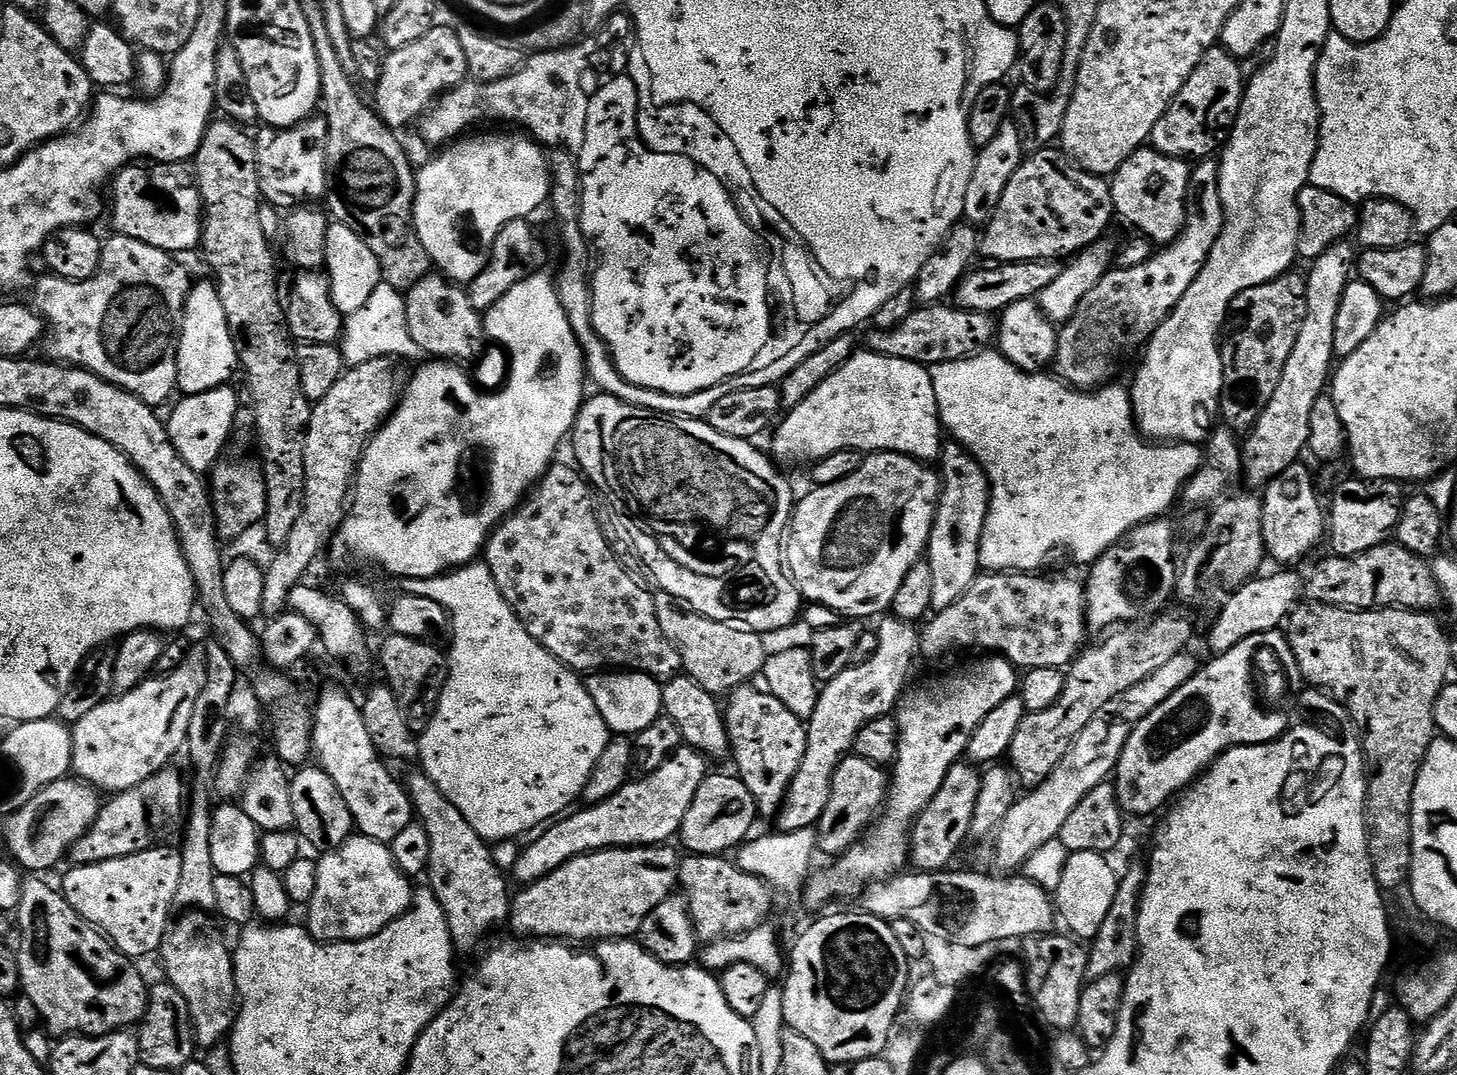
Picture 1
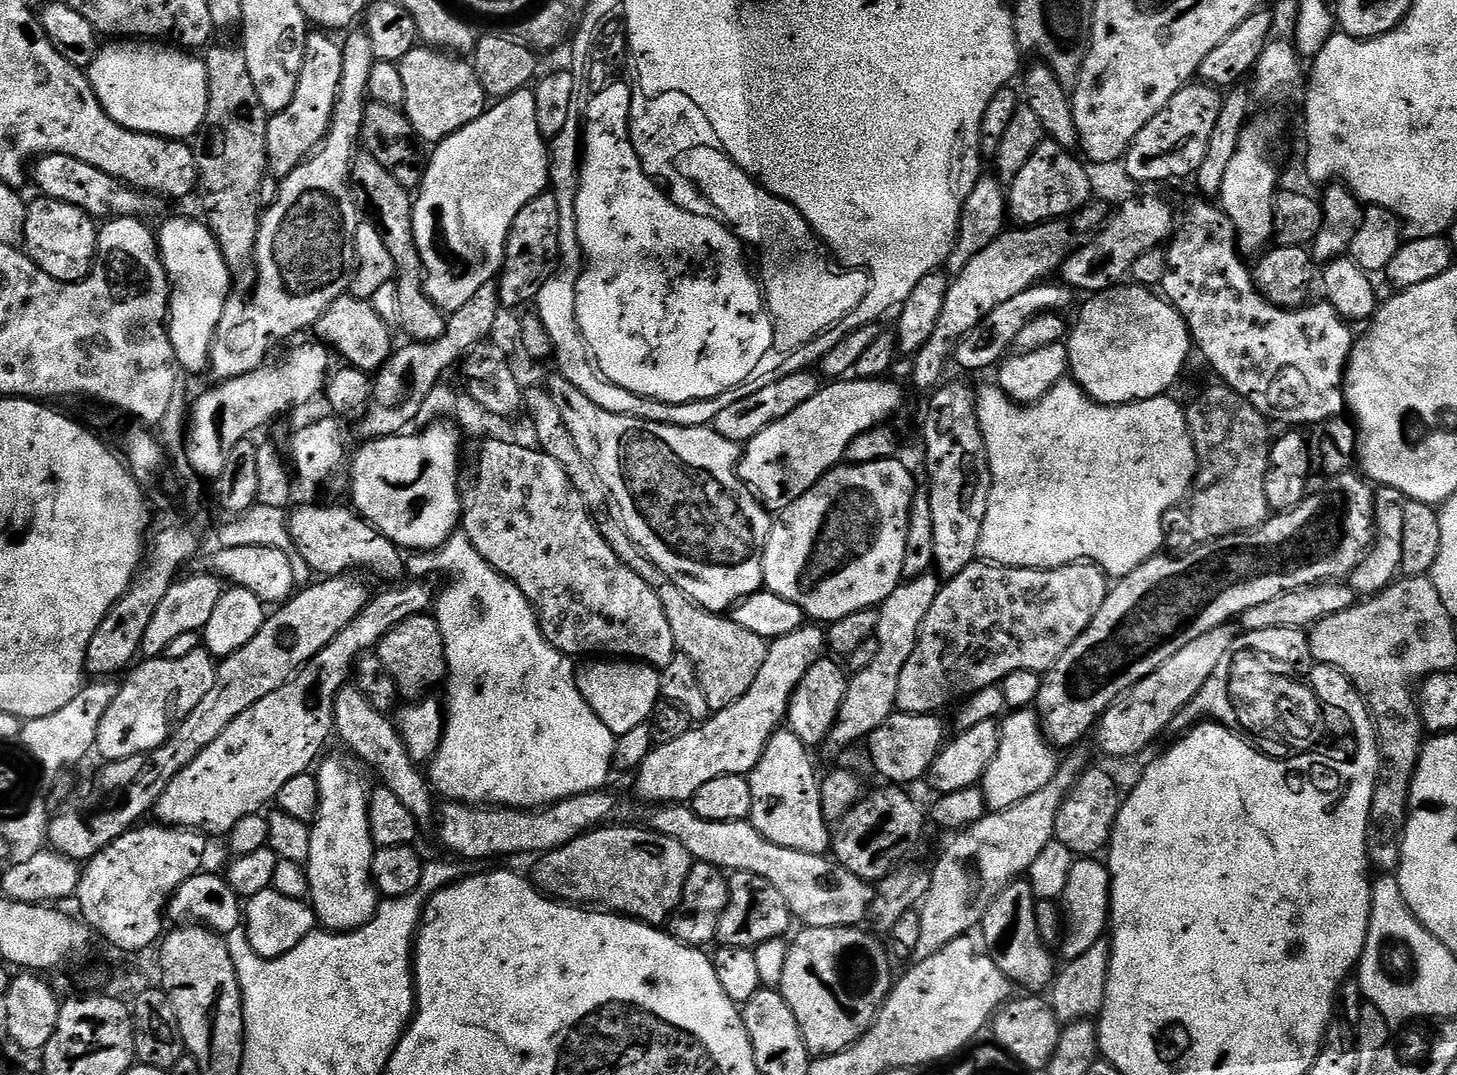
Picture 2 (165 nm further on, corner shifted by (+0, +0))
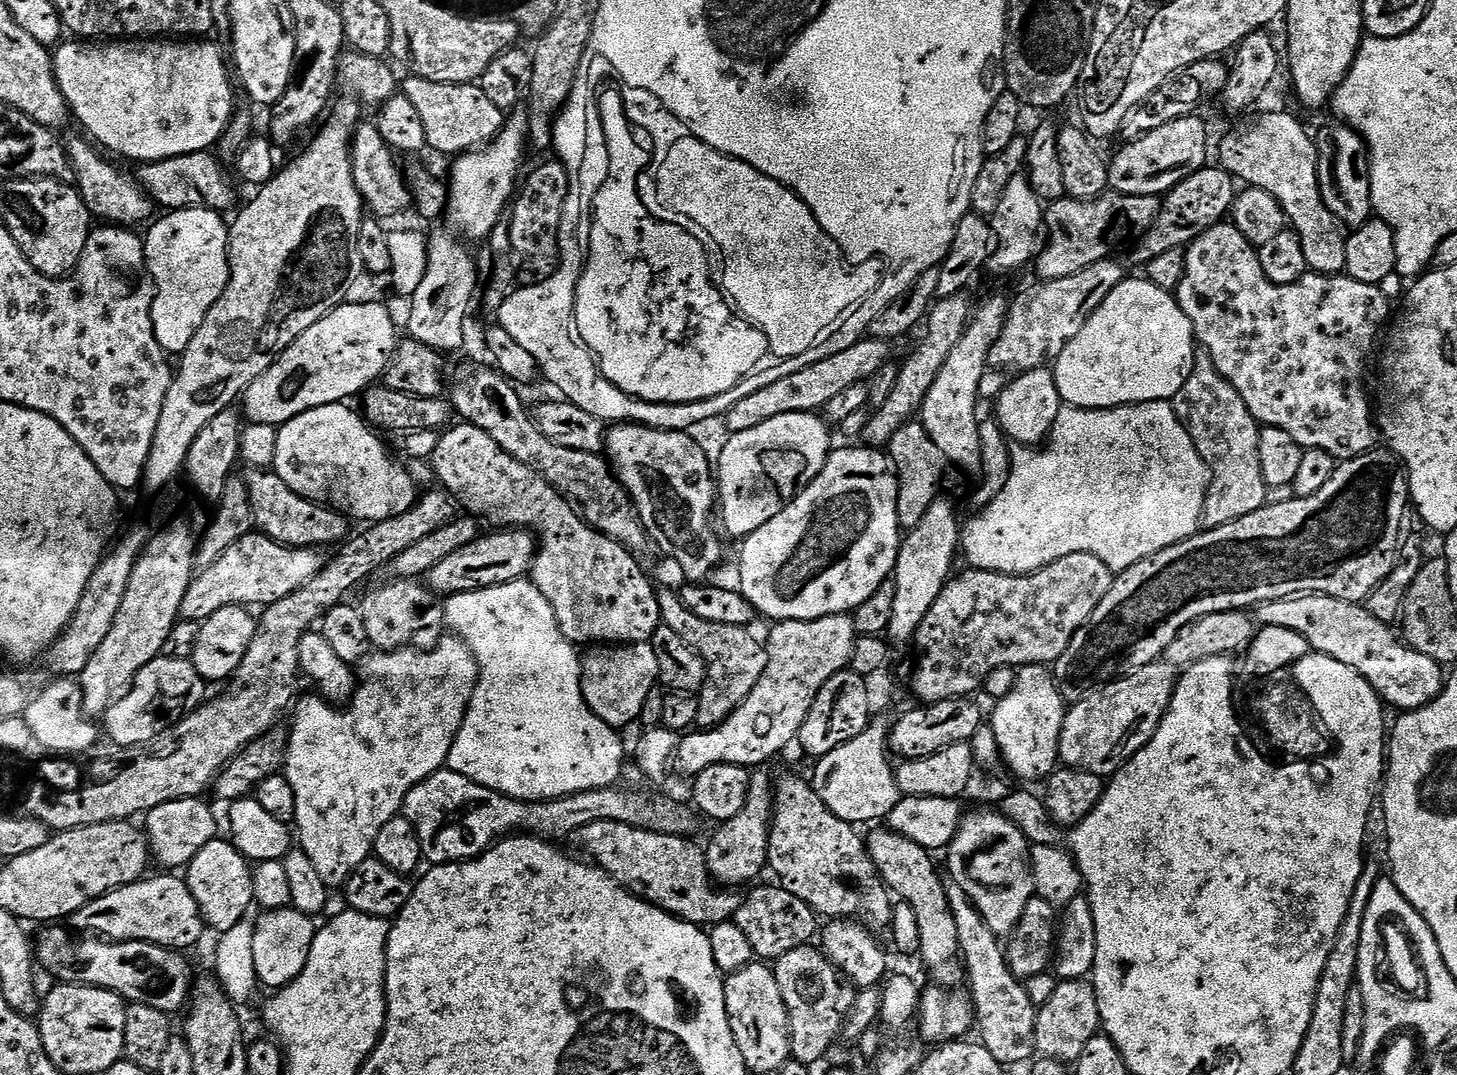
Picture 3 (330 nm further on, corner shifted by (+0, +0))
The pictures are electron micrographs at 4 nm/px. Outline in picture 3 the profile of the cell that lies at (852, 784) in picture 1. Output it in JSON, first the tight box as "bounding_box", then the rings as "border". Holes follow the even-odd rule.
{"bounding_box":[866,826,962,986],"border":[[[880,826],[877,832],[867,833],[866,843],[868,845],[868,857],[874,862],[878,874],[884,879],[884,883],[903,903],[914,910],[914,918],[918,918],[918,930],[920,931],[920,951],[919,959],[924,959],[924,964],[932,968],[932,976],[939,985],[956,986],[962,980],[962,968],[958,963],[960,956],[960,943],[958,942],[958,926],[954,926],[954,914],[948,910],[948,895],[944,889],[945,881],[940,880],[936,873],[936,864],[932,861],[933,853],[929,849],[918,846],[918,842],[910,842],[902,834],[893,832],[887,826]]]}

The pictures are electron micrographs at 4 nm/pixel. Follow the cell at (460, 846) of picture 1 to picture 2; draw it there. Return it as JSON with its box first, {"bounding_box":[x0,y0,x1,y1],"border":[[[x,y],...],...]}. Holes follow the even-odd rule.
{"bounding_box":[334,682,434,825],"border":[[[349,682],[344,688],[338,690],[334,698],[334,732],[340,740],[353,752],[361,765],[366,764],[376,771],[376,776],[383,787],[388,788],[414,814],[417,825],[433,823],[434,804],[432,808],[432,796],[434,789],[429,777],[420,773],[421,765],[410,758],[404,746],[404,740],[400,737],[400,731],[395,723],[388,721],[389,717],[383,712],[374,710],[370,702],[366,702],[366,696],[362,694],[360,688],[355,683]]]}

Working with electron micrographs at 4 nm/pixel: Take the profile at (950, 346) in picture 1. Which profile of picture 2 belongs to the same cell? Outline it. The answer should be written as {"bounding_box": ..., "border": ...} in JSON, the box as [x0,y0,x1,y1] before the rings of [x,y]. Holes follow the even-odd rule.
{"bounding_box":[954,282,1073,368],"border":[[[1063,282],[1052,283],[1038,283],[1033,288],[1022,290],[1022,294],[1014,294],[1014,298],[1002,302],[1002,306],[997,306],[995,310],[990,310],[990,314],[986,314],[986,318],[978,322],[978,326],[974,326],[974,330],[970,330],[970,334],[956,347],[954,364],[960,368],[988,368],[991,364],[999,365],[1009,355],[1018,338],[1018,330],[1022,330],[1026,322],[1045,314],[1067,313],[1067,308],[1072,304],[1073,289]]]}

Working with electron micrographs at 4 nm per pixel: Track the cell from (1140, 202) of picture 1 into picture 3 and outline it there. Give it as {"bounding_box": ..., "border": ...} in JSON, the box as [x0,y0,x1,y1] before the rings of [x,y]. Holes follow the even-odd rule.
{"bounding_box":[1174,222,1388,461],"border":[[[1231,222],[1215,224],[1210,226],[1197,240],[1192,241],[1186,249],[1186,274],[1182,282],[1176,287],[1174,293],[1176,301],[1182,306],[1186,318],[1190,318],[1192,328],[1196,331],[1196,339],[1199,347],[1210,354],[1217,372],[1246,402],[1246,410],[1255,418],[1256,423],[1261,426],[1286,430],[1294,442],[1305,450],[1314,452],[1325,452],[1326,455],[1335,458],[1337,461],[1352,460],[1355,456],[1360,456],[1363,452],[1373,451],[1375,440],[1378,440],[1378,432],[1374,427],[1374,404],[1368,401],[1368,392],[1364,389],[1364,384],[1360,379],[1364,376],[1364,371],[1368,368],[1368,359],[1372,356],[1372,347],[1376,344],[1376,339],[1380,336],[1380,331],[1384,328],[1384,323],[1388,320],[1388,296],[1385,289],[1379,284],[1367,284],[1358,282],[1353,276],[1347,274],[1324,275],[1322,273],[1309,271],[1308,275],[1299,280],[1297,284],[1275,284],[1266,278],[1266,274],[1260,265],[1260,254],[1253,248],[1247,238]]]}

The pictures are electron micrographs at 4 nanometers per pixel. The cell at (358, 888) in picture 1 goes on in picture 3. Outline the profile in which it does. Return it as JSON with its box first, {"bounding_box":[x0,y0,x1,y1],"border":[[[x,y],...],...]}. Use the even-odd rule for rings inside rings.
{"bounding_box":[282,634,480,889],"border":[[[445,634],[433,648],[399,648],[396,652],[376,650],[365,656],[358,668],[358,683],[350,706],[340,707],[329,704],[319,694],[301,695],[295,701],[296,713],[292,716],[292,728],[287,729],[288,750],[284,753],[282,772],[287,776],[290,786],[294,786],[294,806],[296,807],[294,832],[298,837],[299,847],[310,858],[310,862],[314,862],[314,870],[318,870],[322,882],[326,882],[328,889],[343,889],[348,879],[354,874],[354,870],[358,870],[358,866],[362,866],[362,862],[373,855],[378,830],[382,830],[382,826],[386,826],[386,822],[390,822],[395,816],[401,815],[406,794],[410,794],[410,790],[414,790],[418,782],[430,778],[430,774],[441,771],[447,765],[450,746],[454,746],[454,738],[466,718],[466,710],[470,706],[476,681],[479,678],[480,668],[476,665],[476,659],[466,646],[466,642],[462,642],[455,634]]]}

